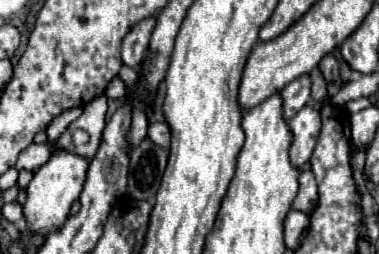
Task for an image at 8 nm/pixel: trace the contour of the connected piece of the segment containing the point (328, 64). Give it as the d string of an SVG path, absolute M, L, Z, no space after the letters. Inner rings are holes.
M325 55L319 63L319 69L321 69L327 83L337 83L339 81L339 63L333 55Z

